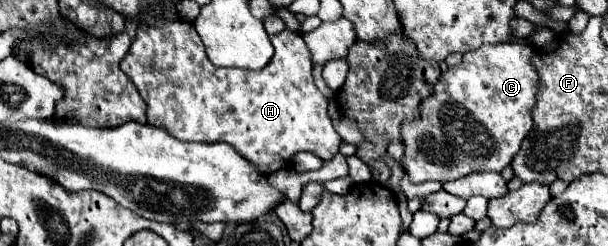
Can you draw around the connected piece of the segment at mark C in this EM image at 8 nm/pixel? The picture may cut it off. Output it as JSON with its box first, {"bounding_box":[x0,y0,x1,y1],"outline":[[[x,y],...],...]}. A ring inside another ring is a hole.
{"bounding_box":[401,41,539,183],"outline":[[[509,41],[509,43],[501,43],[501,45],[481,45],[481,49],[475,49],[473,53],[465,53],[463,61],[455,67],[449,67],[447,71],[441,73],[431,97],[423,99],[419,105],[419,119],[413,121],[403,121],[401,127],[401,139],[405,145],[403,157],[401,157],[401,165],[407,173],[407,177],[413,183],[425,183],[425,181],[439,181],[439,183],[447,183],[447,181],[455,181],[459,177],[471,175],[471,173],[479,173],[479,171],[501,171],[503,167],[507,167],[513,161],[513,155],[517,155],[521,141],[525,139],[525,135],[531,131],[533,127],[533,103],[537,103],[537,85],[539,85],[539,77],[537,77],[537,69],[533,69],[533,45],[527,41]]]}

